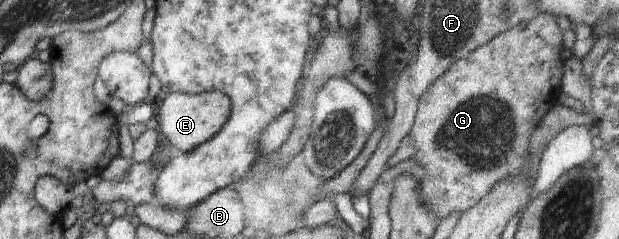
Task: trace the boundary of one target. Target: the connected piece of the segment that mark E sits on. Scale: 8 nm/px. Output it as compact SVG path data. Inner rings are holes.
M220 90L203 91L194 95L169 93L169 96L155 104L160 137L174 151L189 152L209 141L230 120L232 102L228 94Z

